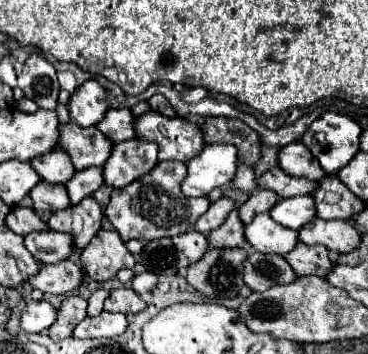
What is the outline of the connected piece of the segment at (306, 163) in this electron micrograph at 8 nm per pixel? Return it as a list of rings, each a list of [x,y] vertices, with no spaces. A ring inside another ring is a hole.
[[[301,142],[279,148],[277,158],[279,158],[279,168],[291,176],[309,178],[315,182],[321,180],[323,176],[327,176],[323,172],[323,168],[319,168],[319,162],[315,160],[315,156],[307,148],[303,148]]]

